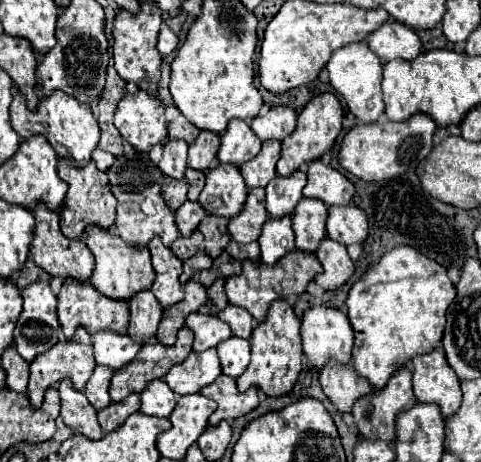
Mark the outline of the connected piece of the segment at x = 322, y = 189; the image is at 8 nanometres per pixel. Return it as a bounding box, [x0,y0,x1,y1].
[302,161,354,205]

